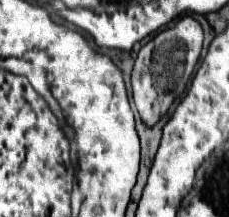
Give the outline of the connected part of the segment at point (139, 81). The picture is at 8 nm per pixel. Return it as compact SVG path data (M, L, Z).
M193 17L179 19L173 27L161 31L141 47L131 73L131 87L133 87L135 107L145 127L155 127L159 119L169 111L173 101L185 93L187 83L191 81L193 71L197 67L201 47L203 47L203 29Z

